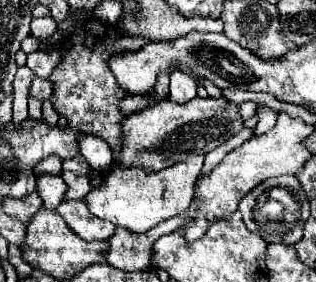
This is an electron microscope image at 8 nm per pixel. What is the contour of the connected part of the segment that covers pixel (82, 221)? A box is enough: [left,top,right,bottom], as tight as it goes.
[55,199,115,241]

